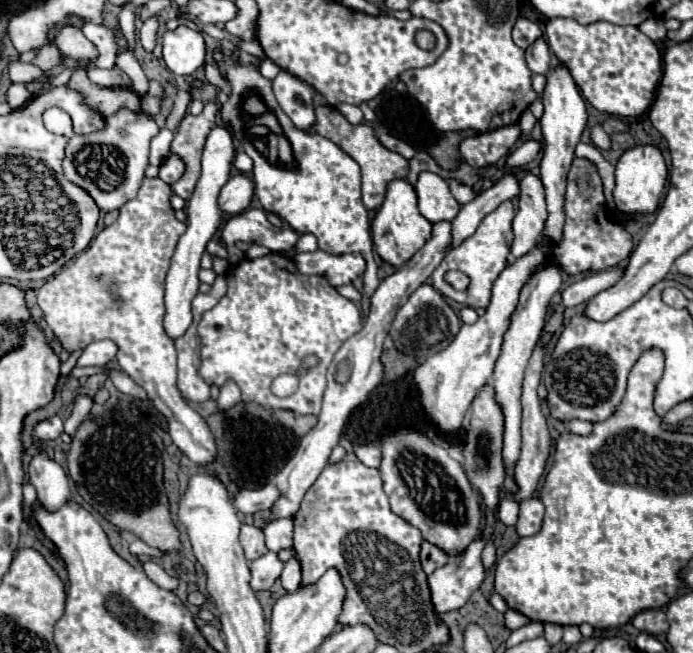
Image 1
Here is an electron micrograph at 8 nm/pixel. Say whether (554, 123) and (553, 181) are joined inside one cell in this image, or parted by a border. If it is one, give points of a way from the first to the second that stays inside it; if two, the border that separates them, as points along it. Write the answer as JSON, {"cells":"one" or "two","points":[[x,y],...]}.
{"cells":"one","points":[[561,156]]}

